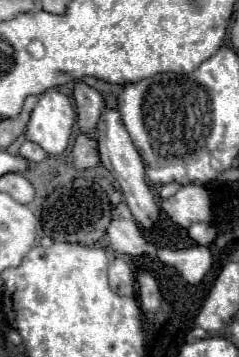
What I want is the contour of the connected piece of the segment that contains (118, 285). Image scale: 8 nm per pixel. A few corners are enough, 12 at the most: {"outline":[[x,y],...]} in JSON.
{"outline":[[125,259],[109,265],[109,283],[121,295],[133,295],[135,275]]}

